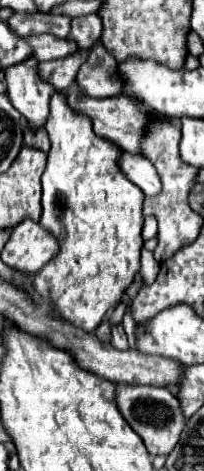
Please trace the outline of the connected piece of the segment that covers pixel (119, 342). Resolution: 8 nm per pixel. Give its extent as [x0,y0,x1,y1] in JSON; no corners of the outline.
[111,325,129,351]

